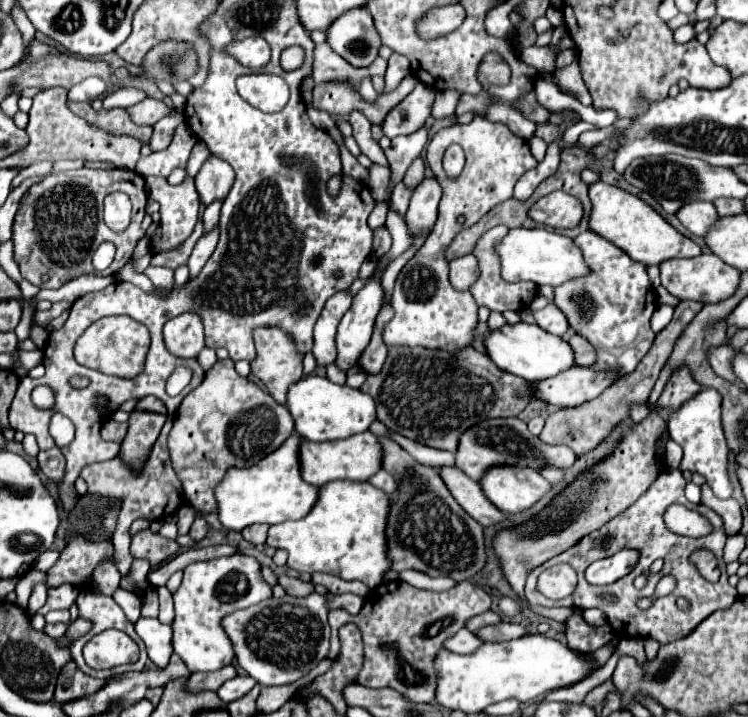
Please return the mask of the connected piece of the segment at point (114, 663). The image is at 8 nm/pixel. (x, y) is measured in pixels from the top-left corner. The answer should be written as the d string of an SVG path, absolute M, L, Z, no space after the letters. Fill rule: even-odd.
M102 631L86 643L84 659L94 669L112 669L134 663L138 659L138 645L122 631Z

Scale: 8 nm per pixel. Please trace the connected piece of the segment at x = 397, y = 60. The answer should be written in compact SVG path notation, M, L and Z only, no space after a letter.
M394 53L390 59L388 59L388 71L386 71L386 85L384 85L384 91L382 93L392 93L398 83L410 75L410 65L408 65L408 59L404 55L398 55Z

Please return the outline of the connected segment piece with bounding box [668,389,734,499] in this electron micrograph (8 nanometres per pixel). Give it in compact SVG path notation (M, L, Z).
M704 389L700 395L692 397L686 401L676 413L672 413L668 421L668 431L670 439L678 443L684 449L684 457L680 463L682 471L696 471L706 477L708 485L712 487L714 495L720 499L730 499L732 497L732 483L728 475L728 443L722 431L722 421L720 421L720 409L722 409L722 395L716 389Z

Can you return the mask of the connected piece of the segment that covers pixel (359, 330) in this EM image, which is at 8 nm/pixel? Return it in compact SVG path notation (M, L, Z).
M378 273L376 281L368 283L364 289L358 291L354 297L354 303L350 311L342 317L336 333L336 365L342 371L348 371L358 365L360 355L370 343L372 329L374 329L374 319L380 311L382 305L382 285L380 285L380 275Z

